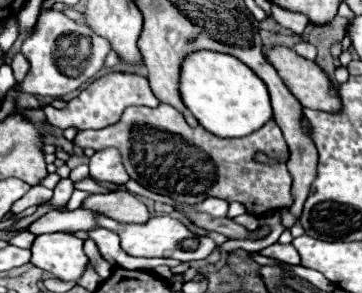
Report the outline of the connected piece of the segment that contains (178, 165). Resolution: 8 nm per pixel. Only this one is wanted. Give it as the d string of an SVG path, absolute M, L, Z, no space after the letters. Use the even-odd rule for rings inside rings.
M160 104L158 108L130 106L124 110L118 124L96 132L78 132L74 144L92 150L108 146L120 148L122 162L132 180L156 194L180 202L198 204L214 196L226 202L244 204L246 212L252 216L266 216L270 210L290 208L294 202L292 176L286 168L290 152L282 130L274 120L246 138L214 138L214 134L202 126L188 126L184 116L168 104ZM258 152L274 158L276 164L256 162L254 156Z

